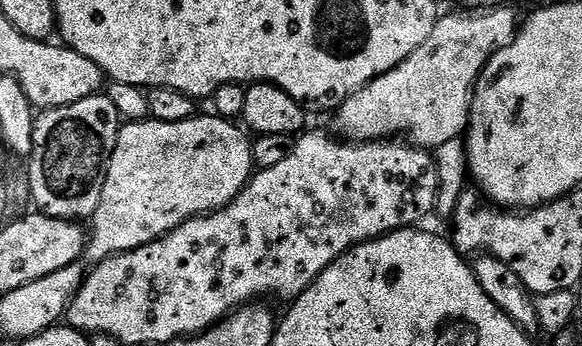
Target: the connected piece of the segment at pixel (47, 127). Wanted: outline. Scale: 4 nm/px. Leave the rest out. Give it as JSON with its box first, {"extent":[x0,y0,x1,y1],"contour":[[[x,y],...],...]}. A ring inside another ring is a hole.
{"extent":[26,93,122,220],"contour":[[[104,93],[74,101],[74,105],[41,110],[36,115],[34,141],[31,156],[27,160],[29,163],[26,176],[35,210],[55,219],[91,220],[92,214],[98,209],[98,201],[102,201],[102,185],[106,181],[108,162],[116,148],[121,126],[122,118],[114,101],[108,99]]]}

